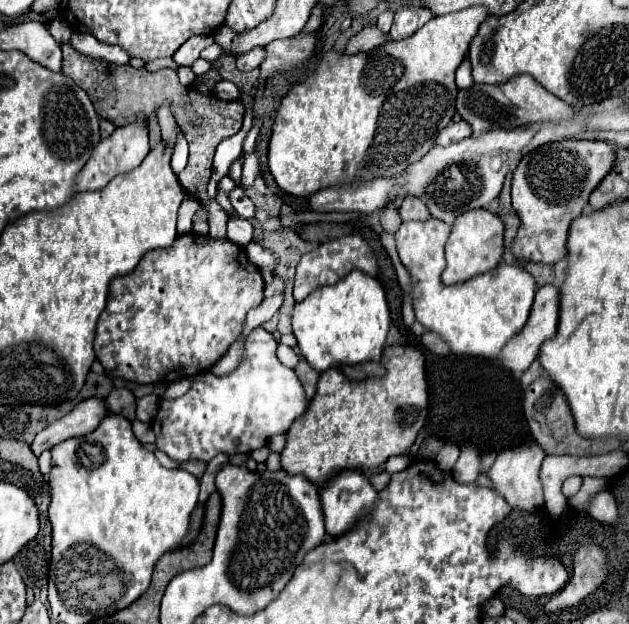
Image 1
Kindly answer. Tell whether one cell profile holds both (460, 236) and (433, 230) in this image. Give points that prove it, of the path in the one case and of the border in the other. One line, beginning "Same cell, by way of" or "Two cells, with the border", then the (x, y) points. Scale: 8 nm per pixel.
Two cells, with the border (452, 227), (451, 234), (449, 235), (449, 238), (446, 240), (446, 245), (444, 248), (446, 267), (443, 273)

